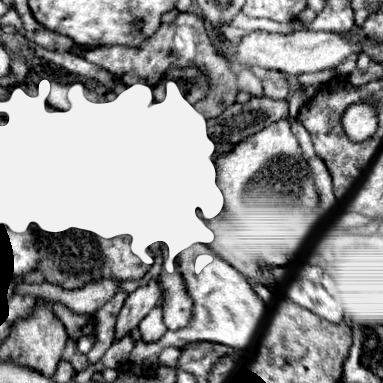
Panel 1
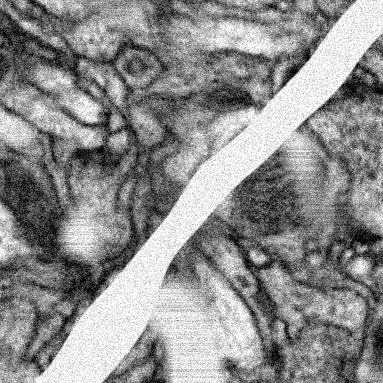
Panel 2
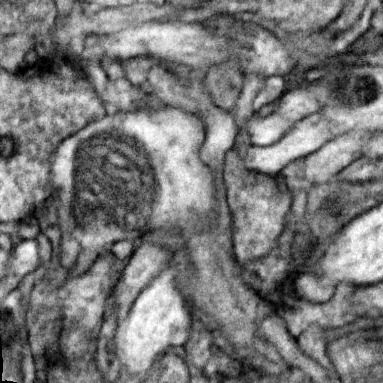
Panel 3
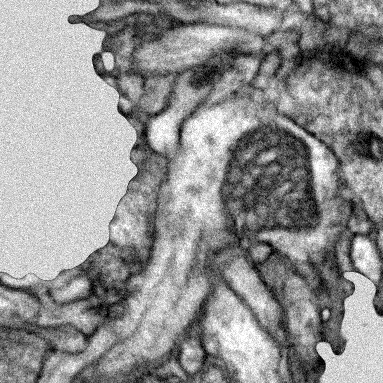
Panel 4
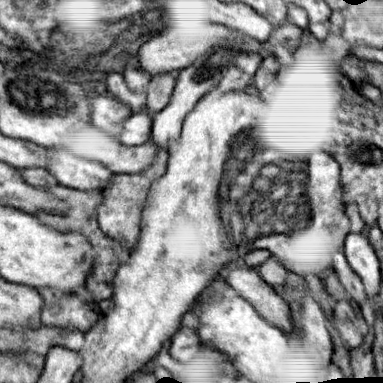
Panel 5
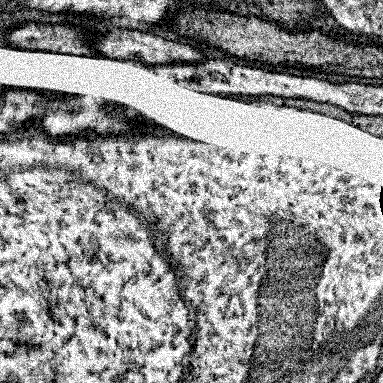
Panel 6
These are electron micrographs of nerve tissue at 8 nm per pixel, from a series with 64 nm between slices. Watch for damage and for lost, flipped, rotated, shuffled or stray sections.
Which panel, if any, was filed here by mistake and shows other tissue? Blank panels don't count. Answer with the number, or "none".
6

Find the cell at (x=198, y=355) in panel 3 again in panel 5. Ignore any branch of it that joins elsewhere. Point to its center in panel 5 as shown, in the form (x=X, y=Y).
(x=186, y=346)

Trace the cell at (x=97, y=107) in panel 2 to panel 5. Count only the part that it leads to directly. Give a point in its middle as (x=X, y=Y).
(x=138, y=130)

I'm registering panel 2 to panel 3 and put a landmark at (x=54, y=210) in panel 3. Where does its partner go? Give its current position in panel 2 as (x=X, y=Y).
(x=339, y=227)

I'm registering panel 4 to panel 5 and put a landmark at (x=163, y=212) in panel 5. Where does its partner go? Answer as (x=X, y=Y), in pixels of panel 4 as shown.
(x=169, y=217)

